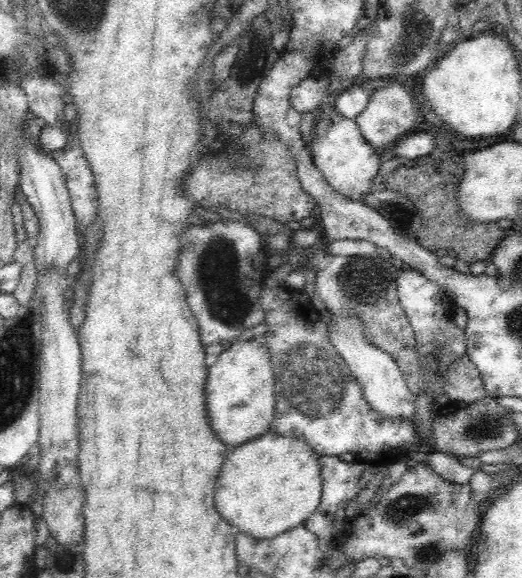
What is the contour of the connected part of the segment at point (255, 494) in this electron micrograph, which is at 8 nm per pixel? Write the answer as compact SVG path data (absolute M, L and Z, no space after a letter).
M264 433L262 437L257 437L254 441L237 446L232 452L226 455L225 462L222 464L218 479L215 485L214 503L217 512L227 521L232 527L239 529L239 533L254 537L254 539L272 539L279 536L280 533L290 531L298 525L302 525L314 513L319 506L322 495L322 480L321 480L321 465L319 456L306 444L304 440L298 437L282 437L277 433Z

